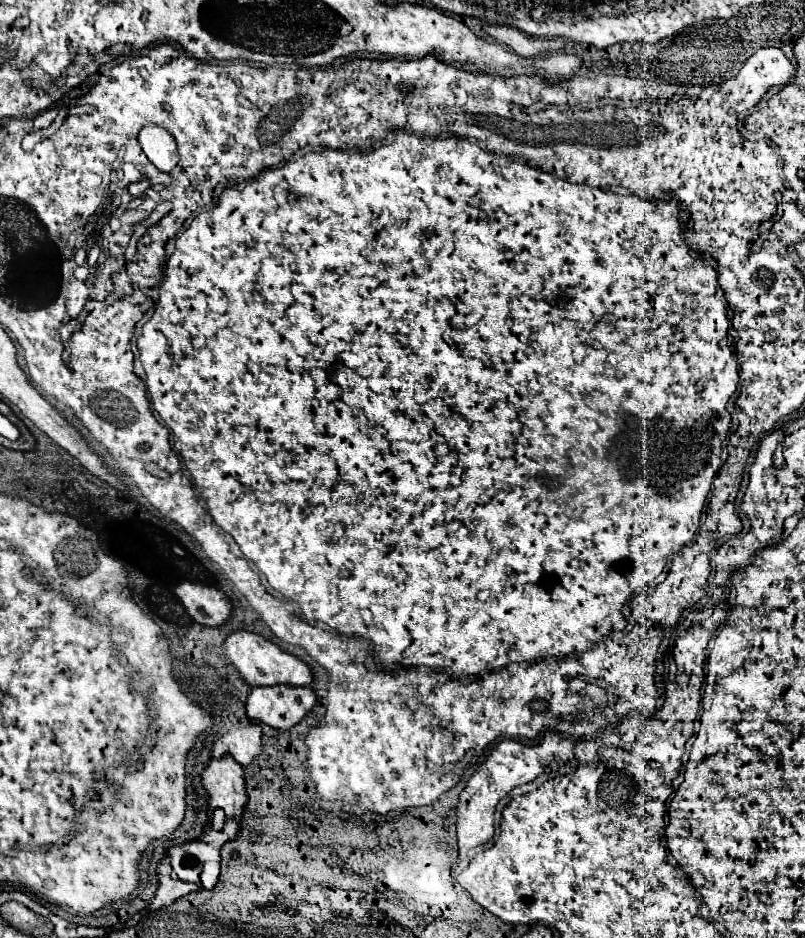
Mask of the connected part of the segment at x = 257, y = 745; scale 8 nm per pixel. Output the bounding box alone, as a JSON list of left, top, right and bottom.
[211,724,261,766]

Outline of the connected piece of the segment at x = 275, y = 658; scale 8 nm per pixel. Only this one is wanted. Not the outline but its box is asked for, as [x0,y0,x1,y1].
[223,630,311,686]

